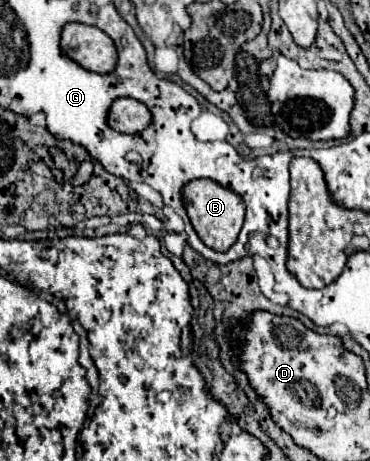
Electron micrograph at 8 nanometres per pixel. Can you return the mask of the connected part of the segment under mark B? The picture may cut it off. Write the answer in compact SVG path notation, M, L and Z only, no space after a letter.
M195 179L185 185L183 203L185 203L187 215L197 231L197 235L201 237L201 241L207 247L223 253L237 241L237 235L239 235L239 231L243 227L243 219L245 219L245 203L241 199L241 195L237 195L229 187L219 185L213 179Z

